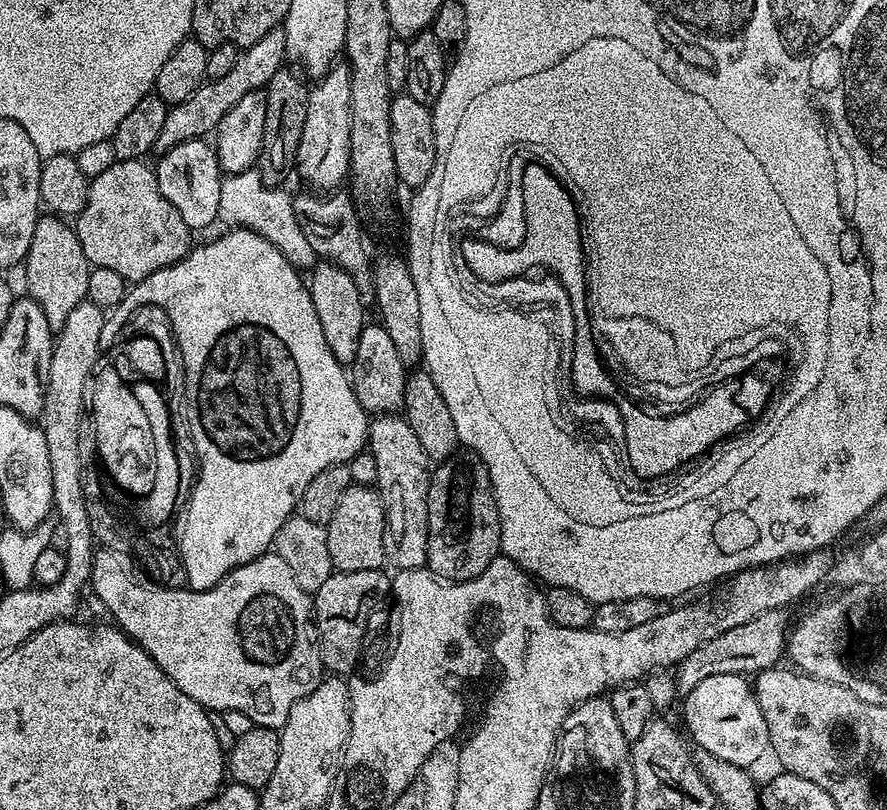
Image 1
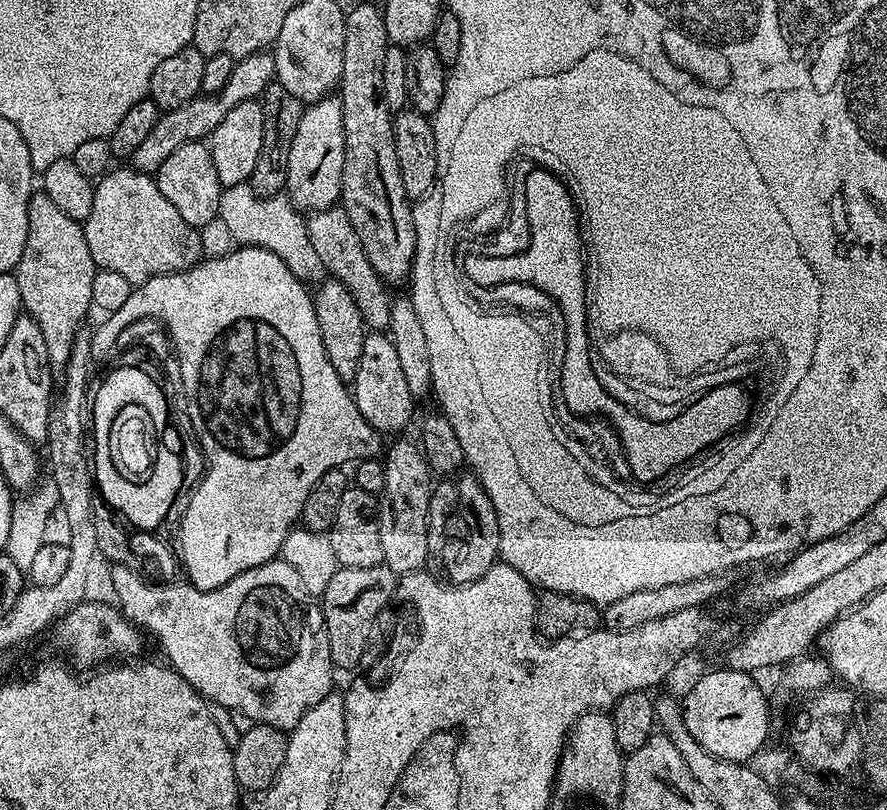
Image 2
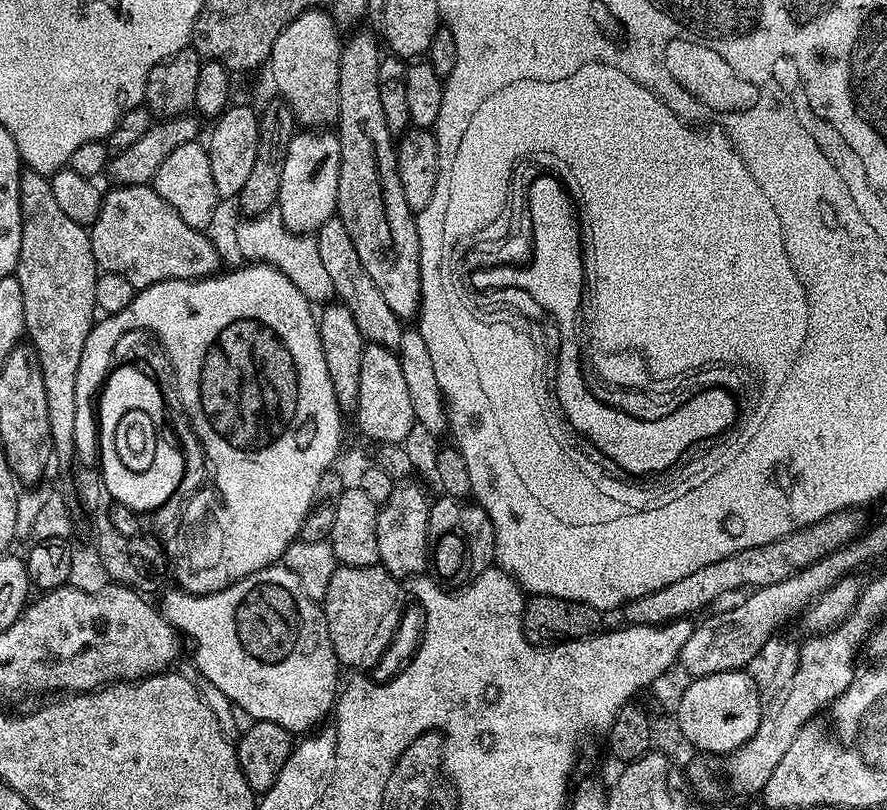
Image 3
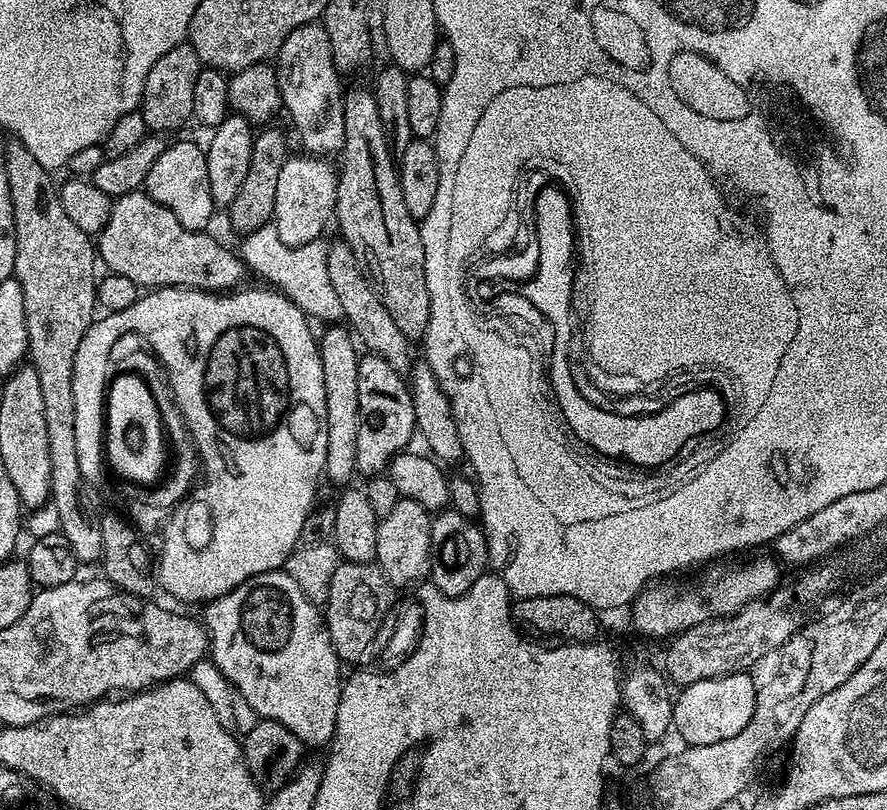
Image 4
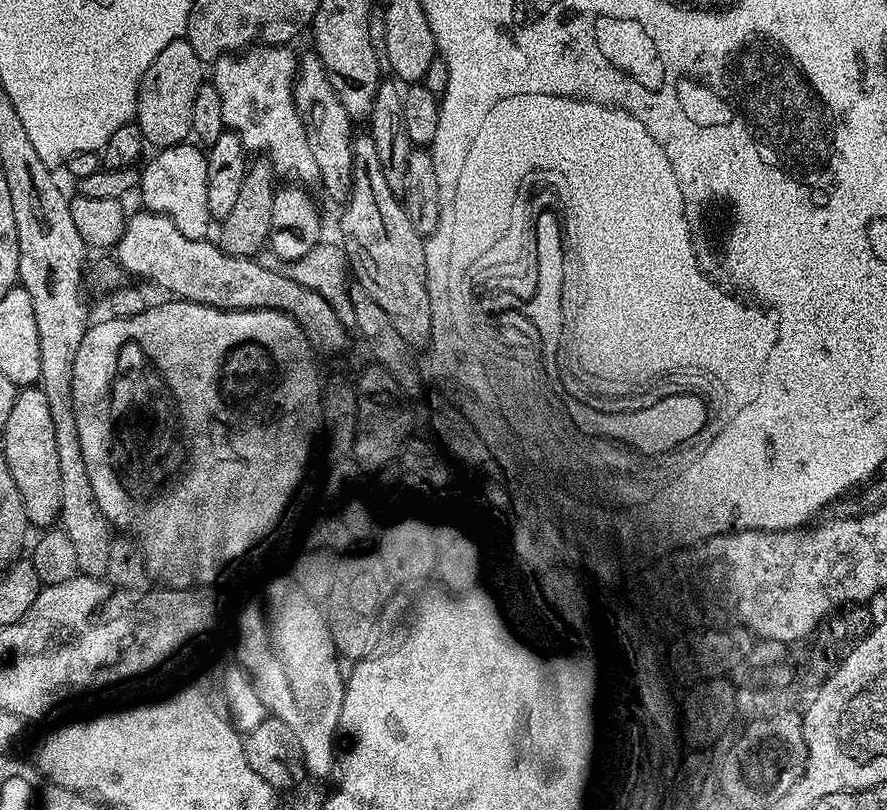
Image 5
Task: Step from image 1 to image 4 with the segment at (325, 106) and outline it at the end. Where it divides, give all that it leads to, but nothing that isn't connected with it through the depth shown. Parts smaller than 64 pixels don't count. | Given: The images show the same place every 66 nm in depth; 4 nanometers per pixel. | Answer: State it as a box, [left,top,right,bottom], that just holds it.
[271,154,337,247]

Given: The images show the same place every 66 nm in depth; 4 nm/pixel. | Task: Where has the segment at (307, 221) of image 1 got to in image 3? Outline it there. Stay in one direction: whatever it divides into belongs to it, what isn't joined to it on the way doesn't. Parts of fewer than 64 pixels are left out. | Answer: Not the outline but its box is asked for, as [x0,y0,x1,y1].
[314,218,405,350]

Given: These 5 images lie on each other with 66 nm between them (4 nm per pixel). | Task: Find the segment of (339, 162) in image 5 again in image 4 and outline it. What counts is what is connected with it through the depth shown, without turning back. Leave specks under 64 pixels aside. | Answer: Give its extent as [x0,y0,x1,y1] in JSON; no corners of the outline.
[275,23,346,158]

